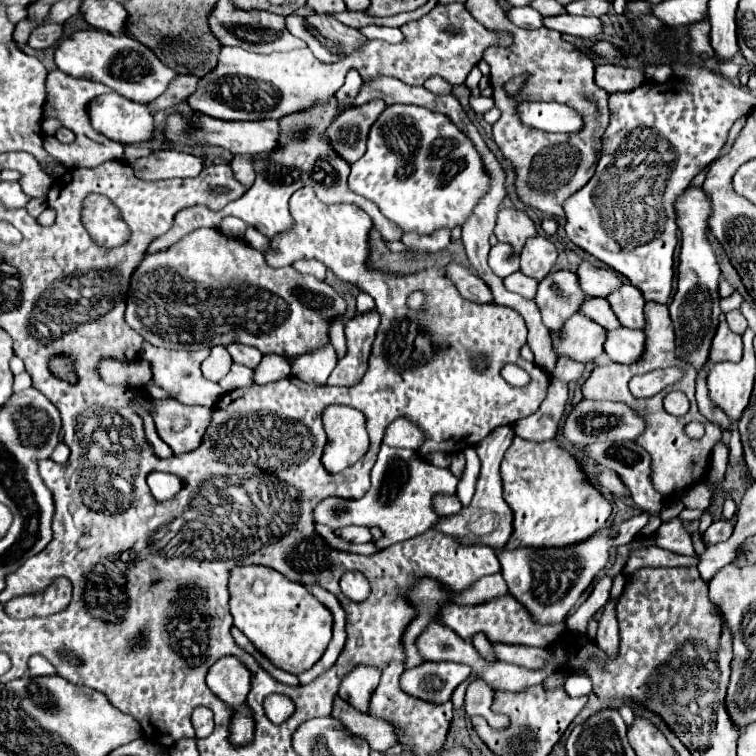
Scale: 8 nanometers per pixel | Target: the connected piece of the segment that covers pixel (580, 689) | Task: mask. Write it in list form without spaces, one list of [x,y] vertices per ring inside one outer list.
[[[568,675],[566,685],[564,685],[566,693],[570,693],[570,697],[582,697],[582,695],[590,695],[592,693],[592,683],[588,677],[584,675]]]

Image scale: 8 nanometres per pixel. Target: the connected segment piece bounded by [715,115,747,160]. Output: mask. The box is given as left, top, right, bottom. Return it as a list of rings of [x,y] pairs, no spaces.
[[[743,115],[742,117],[738,118],[735,123],[733,124],[732,128],[729,131],[728,139],[724,145],[724,147],[721,149],[719,156],[715,159],[718,160],[729,153],[735,139],[739,135],[742,127],[745,125],[747,119],[747,115]]]

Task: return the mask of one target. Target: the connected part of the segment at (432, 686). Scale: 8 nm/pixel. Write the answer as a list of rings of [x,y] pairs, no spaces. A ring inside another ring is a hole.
[[[424,663],[414,669],[406,669],[400,677],[400,687],[408,695],[430,703],[446,703],[452,691],[468,679],[472,669],[464,663]]]

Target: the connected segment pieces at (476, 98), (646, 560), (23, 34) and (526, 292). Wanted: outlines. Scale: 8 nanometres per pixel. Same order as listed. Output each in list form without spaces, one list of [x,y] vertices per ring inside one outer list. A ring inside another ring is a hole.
[[[472,95],[470,97],[470,107],[476,113],[486,113],[490,107],[494,107],[494,99],[492,97],[482,97],[482,95]]]
[[[644,547],[630,553],[624,573],[634,573],[642,567],[676,567],[676,553],[662,547]]]
[[[24,19],[22,23],[18,23],[16,25],[16,29],[14,29],[14,41],[18,43],[18,45],[24,45],[24,43],[28,43],[28,35],[32,33],[32,29],[36,27],[36,23],[34,21],[30,21],[30,19]]]
[[[520,271],[508,275],[508,277],[504,279],[504,285],[506,285],[508,291],[520,293],[520,295],[524,295],[526,299],[534,299],[536,289],[538,289],[538,281],[534,281],[534,277],[528,277],[528,275],[520,273]]]

